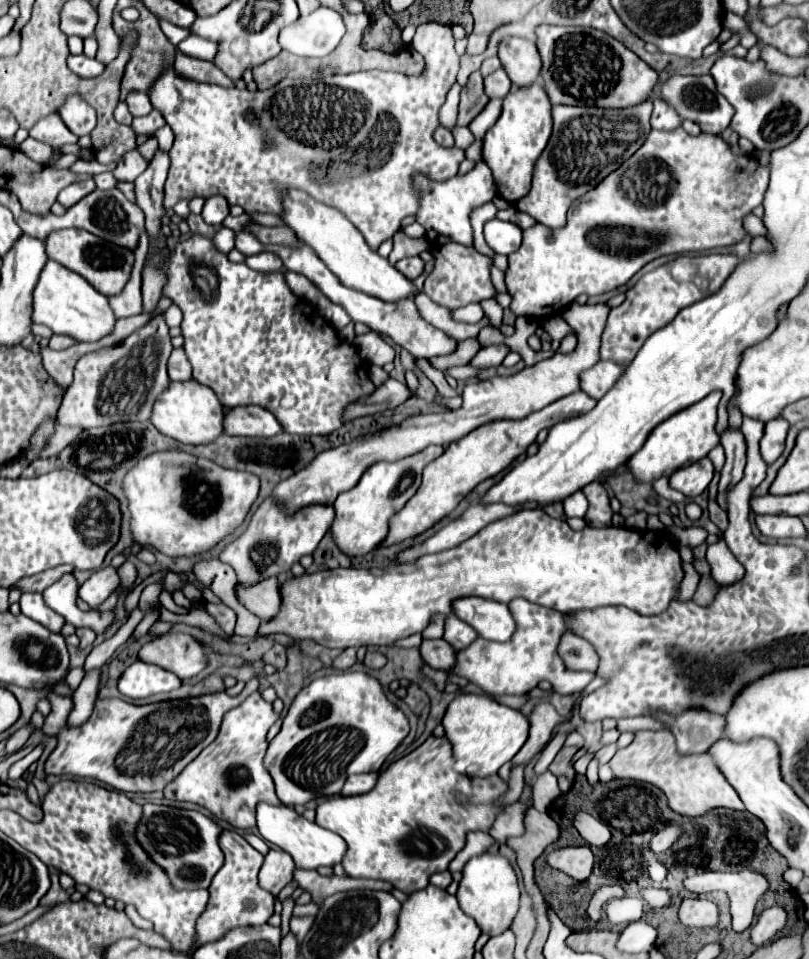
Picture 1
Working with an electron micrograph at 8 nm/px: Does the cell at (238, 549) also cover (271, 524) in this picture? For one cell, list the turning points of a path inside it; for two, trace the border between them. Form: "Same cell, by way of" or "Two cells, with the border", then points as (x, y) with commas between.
Same cell, by way of (256, 535)

